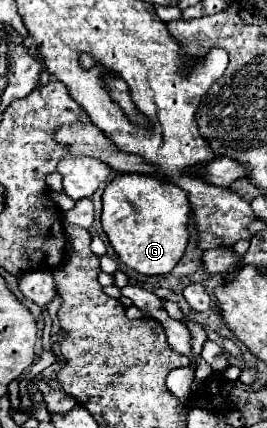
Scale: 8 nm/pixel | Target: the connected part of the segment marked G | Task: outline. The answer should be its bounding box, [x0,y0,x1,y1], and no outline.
[101,173,189,275]

